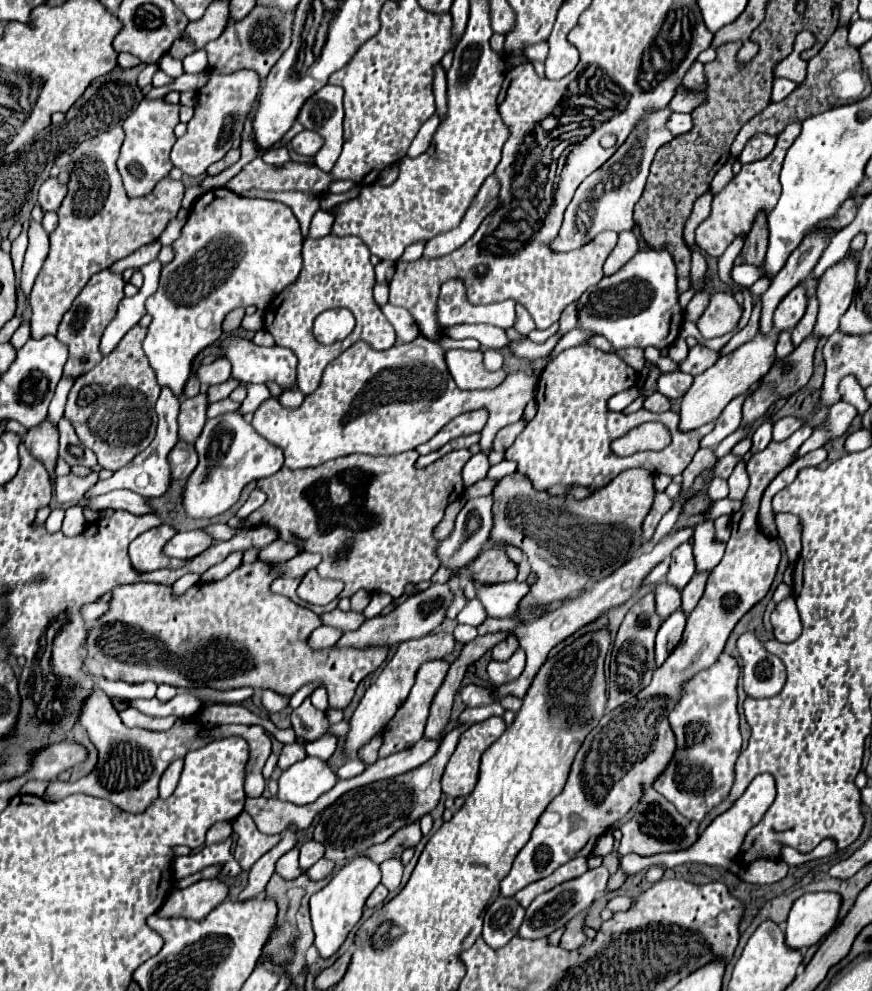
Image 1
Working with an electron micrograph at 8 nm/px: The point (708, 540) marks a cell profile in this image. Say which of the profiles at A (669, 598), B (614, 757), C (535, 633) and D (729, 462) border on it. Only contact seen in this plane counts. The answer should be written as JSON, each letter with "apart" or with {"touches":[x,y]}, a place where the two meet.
{"A":"apart","B":{"touches":[720,560]},"C":{"touches":[693,533]},"D":"apart"}

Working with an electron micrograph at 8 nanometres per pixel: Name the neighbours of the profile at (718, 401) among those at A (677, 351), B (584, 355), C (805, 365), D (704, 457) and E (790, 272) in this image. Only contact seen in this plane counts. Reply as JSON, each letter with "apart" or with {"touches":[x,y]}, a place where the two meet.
{"A":"apart","B":{"touches":[690,429]},"C":{"touches":[769,371]},"D":"apart","E":{"touches":[766,333]}}

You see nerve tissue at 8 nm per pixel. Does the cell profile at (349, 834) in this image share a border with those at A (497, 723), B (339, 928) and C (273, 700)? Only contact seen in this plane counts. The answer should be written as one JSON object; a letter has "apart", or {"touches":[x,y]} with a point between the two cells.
{"A":{"touches":[450,758]},"B":{"touches":[354,855]},"C":"apart"}

